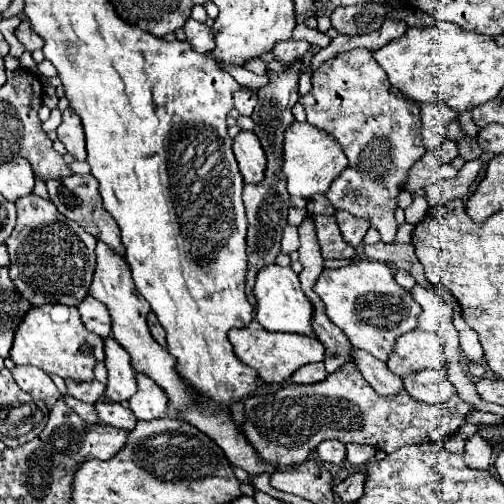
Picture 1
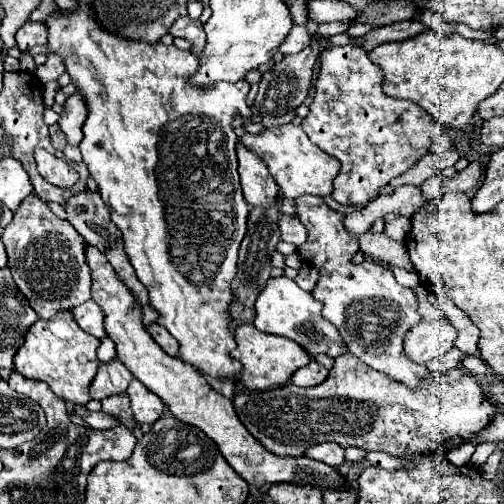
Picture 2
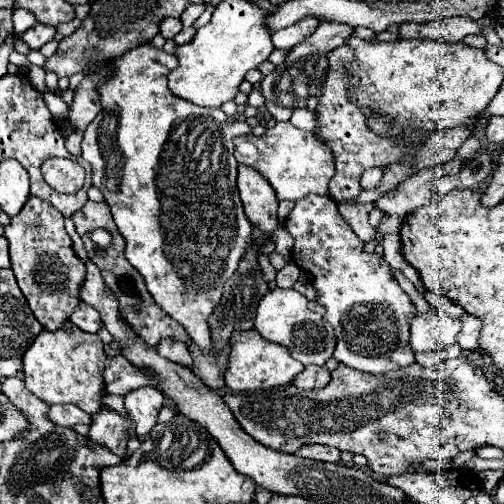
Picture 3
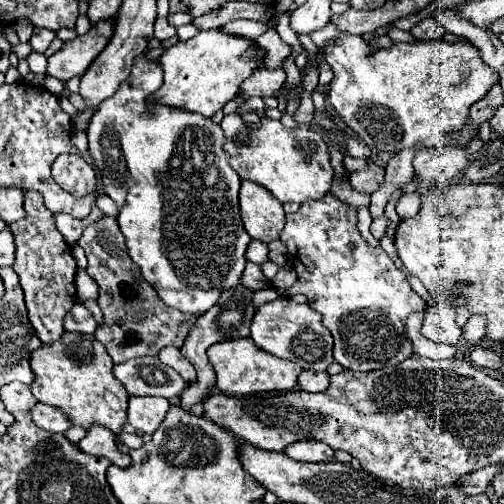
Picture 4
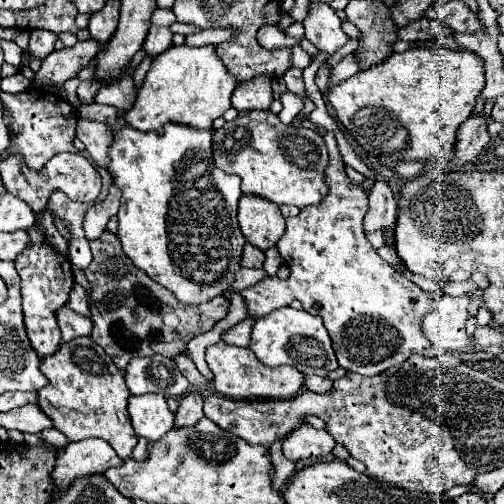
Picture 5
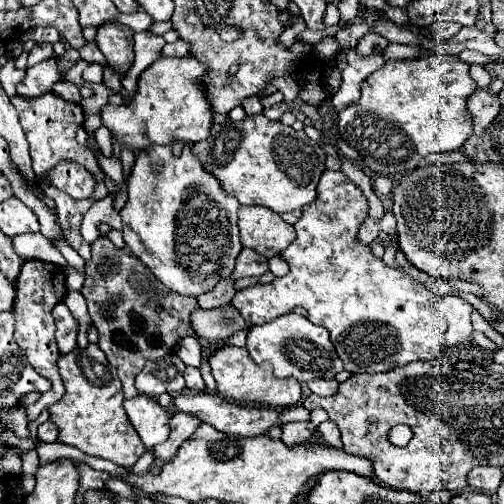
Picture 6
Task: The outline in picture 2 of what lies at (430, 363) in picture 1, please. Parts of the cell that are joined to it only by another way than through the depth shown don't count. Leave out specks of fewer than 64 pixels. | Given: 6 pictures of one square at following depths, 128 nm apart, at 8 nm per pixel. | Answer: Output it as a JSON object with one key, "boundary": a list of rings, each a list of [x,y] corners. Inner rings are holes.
{"boundary":[[[418,284],[412,288],[418,298],[418,312],[422,320],[408,330],[408,336],[404,338],[404,352],[412,362],[426,364],[442,354],[446,354],[458,336],[456,328],[450,324],[448,316],[430,304],[428,290]]]}

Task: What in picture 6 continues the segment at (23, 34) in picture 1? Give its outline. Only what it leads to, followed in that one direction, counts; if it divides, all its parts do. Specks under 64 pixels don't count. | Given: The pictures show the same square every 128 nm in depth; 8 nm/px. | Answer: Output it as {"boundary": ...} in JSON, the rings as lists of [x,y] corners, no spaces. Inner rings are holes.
{"boundary":[[[42,42],[42,44],[36,44],[32,50],[30,50],[30,56],[28,56],[28,66],[34,66],[38,62],[44,62],[48,58],[54,56],[54,50],[52,50],[52,44],[48,42]]]}

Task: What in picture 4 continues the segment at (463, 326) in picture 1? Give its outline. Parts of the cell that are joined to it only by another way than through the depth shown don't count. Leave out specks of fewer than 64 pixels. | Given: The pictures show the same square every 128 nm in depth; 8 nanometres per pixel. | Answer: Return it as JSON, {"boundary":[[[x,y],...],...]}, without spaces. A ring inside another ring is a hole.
{"boundary":[[[470,316],[470,320],[464,326],[464,338],[476,342],[482,336],[484,336],[484,316]]]}

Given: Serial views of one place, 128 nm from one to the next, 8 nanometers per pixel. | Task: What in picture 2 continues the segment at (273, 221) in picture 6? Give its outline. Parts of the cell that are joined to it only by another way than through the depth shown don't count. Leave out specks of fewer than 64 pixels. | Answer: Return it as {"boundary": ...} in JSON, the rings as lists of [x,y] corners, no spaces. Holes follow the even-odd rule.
{"boundary":[[[238,144],[238,174],[244,200],[250,206],[270,208],[270,204],[276,202],[278,188],[272,180],[272,174],[268,172],[266,164],[242,144]]]}

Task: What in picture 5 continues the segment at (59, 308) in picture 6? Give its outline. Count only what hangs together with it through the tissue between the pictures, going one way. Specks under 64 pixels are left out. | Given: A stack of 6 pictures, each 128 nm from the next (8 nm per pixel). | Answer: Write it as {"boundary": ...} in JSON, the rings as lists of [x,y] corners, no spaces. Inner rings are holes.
{"boundary":[[[68,306],[60,308],[60,312],[56,312],[56,320],[60,324],[62,342],[70,342],[80,336],[90,336],[90,332],[92,332],[92,320],[76,314]]]}

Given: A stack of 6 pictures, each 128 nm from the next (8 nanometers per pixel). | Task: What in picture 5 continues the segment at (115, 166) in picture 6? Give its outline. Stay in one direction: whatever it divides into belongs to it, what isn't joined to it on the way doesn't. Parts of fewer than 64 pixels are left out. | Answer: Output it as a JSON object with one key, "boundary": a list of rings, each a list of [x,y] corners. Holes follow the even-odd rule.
{"boundary":[[[80,118],[76,136],[84,142],[88,156],[90,156],[100,168],[106,168],[106,170],[108,170],[108,164],[110,164],[108,148],[112,146],[112,134],[110,134],[108,126],[106,126],[104,122],[92,122],[92,120]],[[112,184],[108,196],[100,204],[94,204],[84,216],[84,234],[88,240],[97,239],[106,230],[108,220],[118,214],[118,204],[120,190],[116,188],[116,184]]]}

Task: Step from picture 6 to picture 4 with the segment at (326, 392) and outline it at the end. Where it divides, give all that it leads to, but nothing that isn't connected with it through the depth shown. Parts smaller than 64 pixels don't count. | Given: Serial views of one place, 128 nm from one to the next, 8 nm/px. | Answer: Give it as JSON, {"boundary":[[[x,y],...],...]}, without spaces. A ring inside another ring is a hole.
{"boundary":[[[304,370],[298,378],[298,384],[302,390],[306,392],[324,392],[330,384],[330,376],[328,372],[312,372],[312,370]]]}

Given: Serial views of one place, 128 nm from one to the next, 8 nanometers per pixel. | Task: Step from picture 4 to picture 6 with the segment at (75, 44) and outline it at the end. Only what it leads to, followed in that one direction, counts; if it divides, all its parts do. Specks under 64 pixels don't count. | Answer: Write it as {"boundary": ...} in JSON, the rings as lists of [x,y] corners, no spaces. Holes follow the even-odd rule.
{"boundary":[[[56,58],[44,60],[32,68],[26,68],[24,80],[16,86],[16,92],[24,98],[36,98],[44,92],[50,92],[50,88],[60,80],[60,70],[56,64]]]}

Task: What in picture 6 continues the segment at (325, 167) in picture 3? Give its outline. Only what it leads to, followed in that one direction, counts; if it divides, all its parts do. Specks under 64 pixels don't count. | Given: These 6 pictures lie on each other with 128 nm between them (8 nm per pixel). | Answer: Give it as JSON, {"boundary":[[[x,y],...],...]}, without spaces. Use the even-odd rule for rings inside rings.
{"boundary":[[[262,114],[246,116],[240,122],[226,120],[212,124],[210,136],[194,144],[192,152],[204,164],[204,170],[220,180],[224,192],[234,196],[242,206],[264,206],[278,214],[316,200],[316,186],[326,160],[324,150],[304,132],[296,132],[282,122],[272,122]]]}

